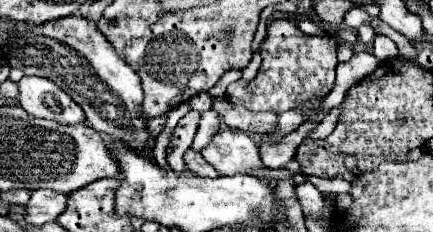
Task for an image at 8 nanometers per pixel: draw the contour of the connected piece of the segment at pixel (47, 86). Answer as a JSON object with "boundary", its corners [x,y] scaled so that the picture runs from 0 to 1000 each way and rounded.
{"boundary":[[[51,332],[42,349],[42,453],[79,504],[162,539],[194,522],[194,478],[106,332]]]}

